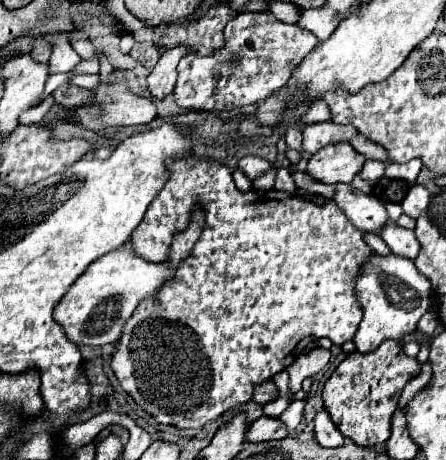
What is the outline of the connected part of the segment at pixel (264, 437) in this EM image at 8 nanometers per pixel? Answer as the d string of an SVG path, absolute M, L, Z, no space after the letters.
M266 415L256 419L248 429L248 441L252 443L272 441L272 439L280 439L286 435L288 435L286 425L278 417L266 417Z

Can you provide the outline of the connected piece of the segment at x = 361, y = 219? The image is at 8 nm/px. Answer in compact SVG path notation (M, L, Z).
M338 183L332 201L344 211L348 221L364 233L377 234L380 225L388 223L384 203L373 194L360 193L352 185Z

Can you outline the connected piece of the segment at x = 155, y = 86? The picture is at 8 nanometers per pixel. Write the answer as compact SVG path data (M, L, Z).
M176 45L162 53L160 61L156 63L154 71L148 75L148 89L152 97L166 99L168 95L174 95L176 87L176 65L182 57L192 55L194 51L188 45Z

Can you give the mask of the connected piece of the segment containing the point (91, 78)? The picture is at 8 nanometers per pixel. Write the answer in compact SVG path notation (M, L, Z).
M74 75L72 77L72 85L96 89L100 85L100 75Z

